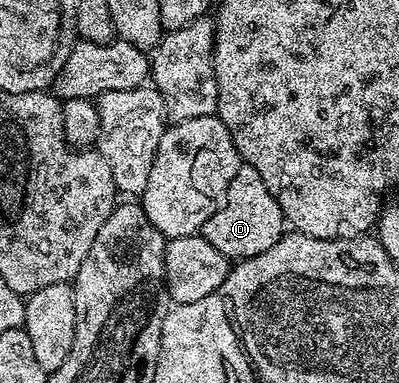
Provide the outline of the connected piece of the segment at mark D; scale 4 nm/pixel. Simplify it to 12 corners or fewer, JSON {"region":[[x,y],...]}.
{"region":[[242,163],[199,233],[224,257],[275,247],[285,212]]}

